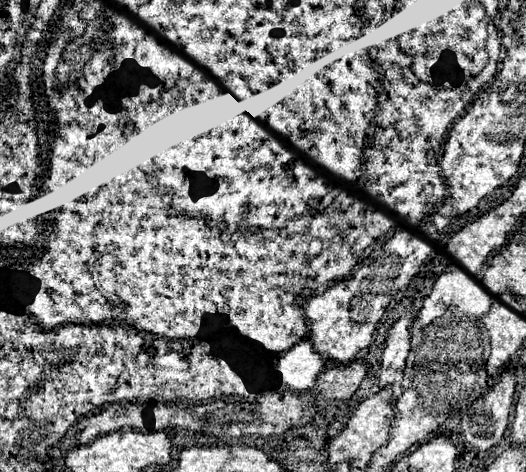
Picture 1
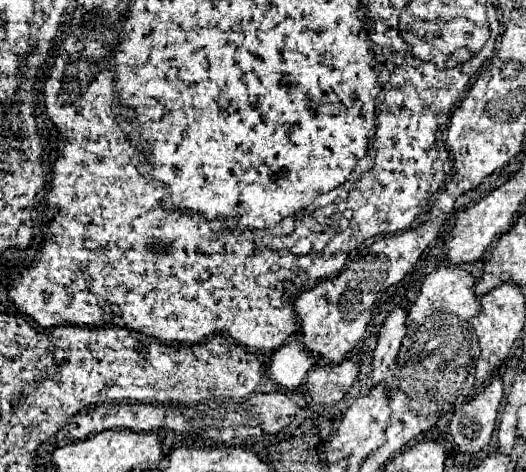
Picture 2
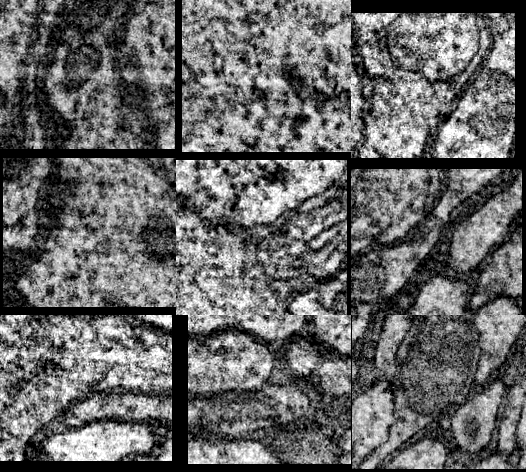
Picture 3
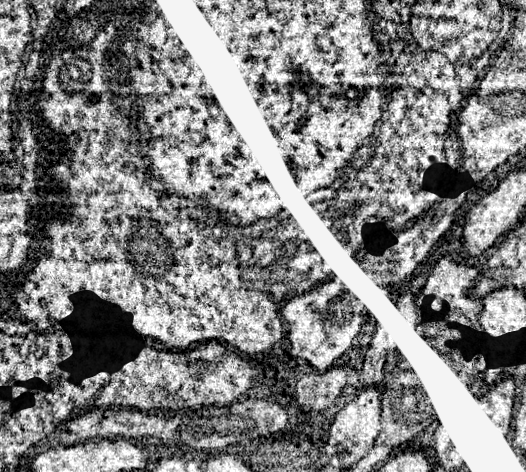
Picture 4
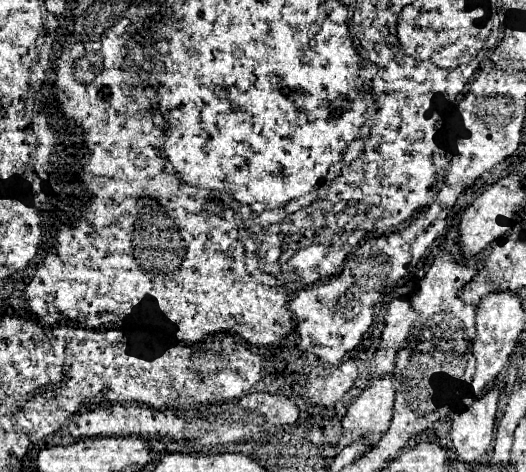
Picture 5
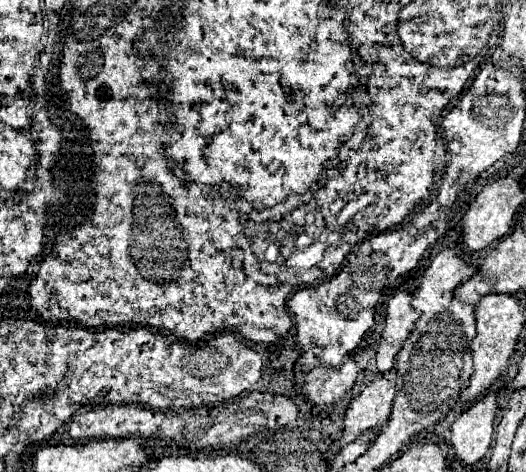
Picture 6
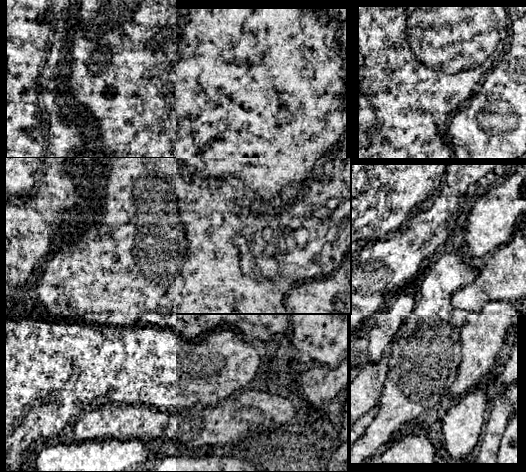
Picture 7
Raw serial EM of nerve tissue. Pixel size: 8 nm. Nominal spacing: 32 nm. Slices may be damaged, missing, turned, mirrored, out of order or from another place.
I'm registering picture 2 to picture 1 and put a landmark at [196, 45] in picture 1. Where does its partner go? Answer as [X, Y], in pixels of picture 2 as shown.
[214, 47]

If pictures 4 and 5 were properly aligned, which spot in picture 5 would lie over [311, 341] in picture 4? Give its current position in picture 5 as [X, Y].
[322, 334]

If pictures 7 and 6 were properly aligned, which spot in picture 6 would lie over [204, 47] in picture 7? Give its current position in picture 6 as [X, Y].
[209, 38]

